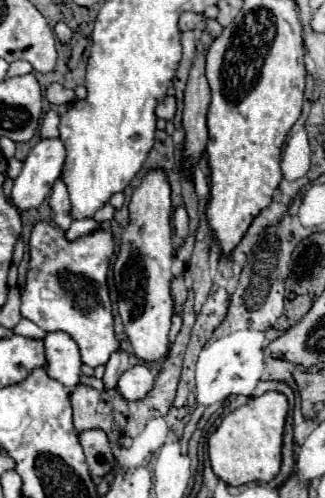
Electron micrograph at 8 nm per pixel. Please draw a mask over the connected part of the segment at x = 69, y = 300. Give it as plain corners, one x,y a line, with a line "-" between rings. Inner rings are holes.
38,221
30,235
30,265
26,275
26,285
22,289
22,317
34,321
44,331
66,331
80,347
82,361
90,367
106,365
110,353
118,351
118,341
114,339
112,303
108,295
108,269
114,255
114,235
110,229
96,229
74,241
66,239
66,233
52,225
50,221

